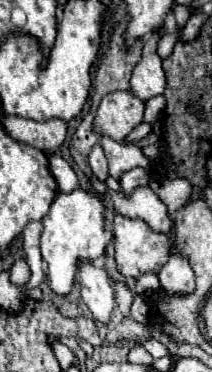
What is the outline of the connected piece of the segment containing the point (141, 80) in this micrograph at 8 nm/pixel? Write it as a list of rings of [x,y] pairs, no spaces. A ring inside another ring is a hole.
[[[153,32],[147,36],[143,44],[143,56],[139,64],[133,68],[133,76],[129,82],[129,92],[143,102],[163,94],[165,90],[165,74],[161,68],[161,58],[155,52],[157,46],[149,46],[149,44],[157,44],[159,38],[161,38],[161,32]]]

